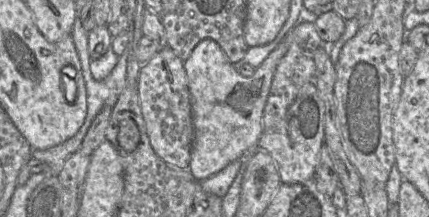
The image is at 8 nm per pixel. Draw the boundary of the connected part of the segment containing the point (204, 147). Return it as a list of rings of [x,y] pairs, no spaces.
[[[286,35],[251,77],[243,77],[234,68],[219,44],[213,39],[204,39],[194,48],[191,56],[184,61],[194,123],[194,139],[189,169],[194,178],[201,182],[224,169],[250,150],[264,132],[262,117],[270,92],[273,76],[281,59],[289,49],[289,35]]]

